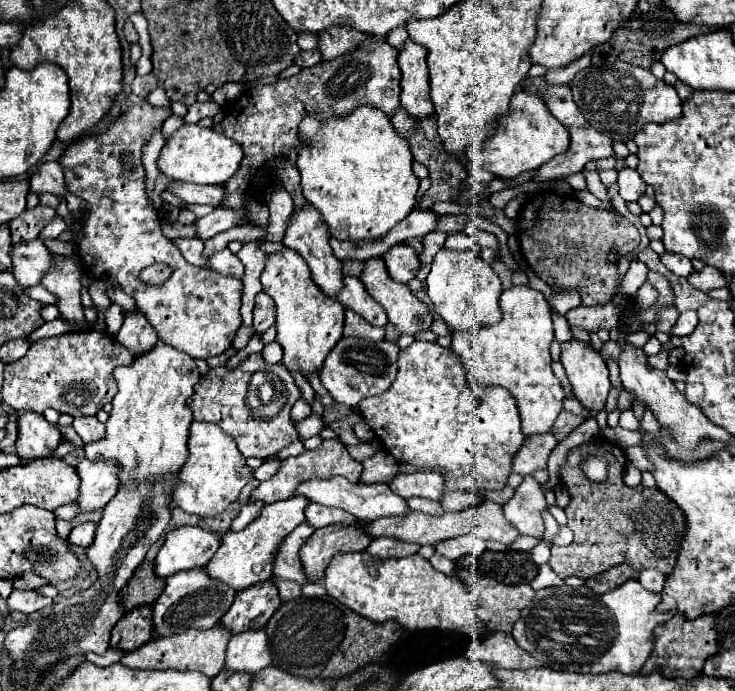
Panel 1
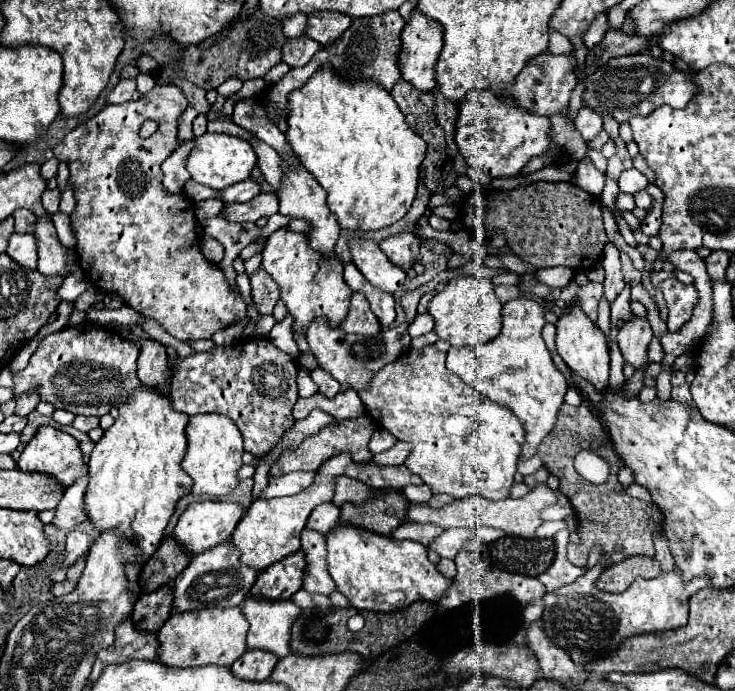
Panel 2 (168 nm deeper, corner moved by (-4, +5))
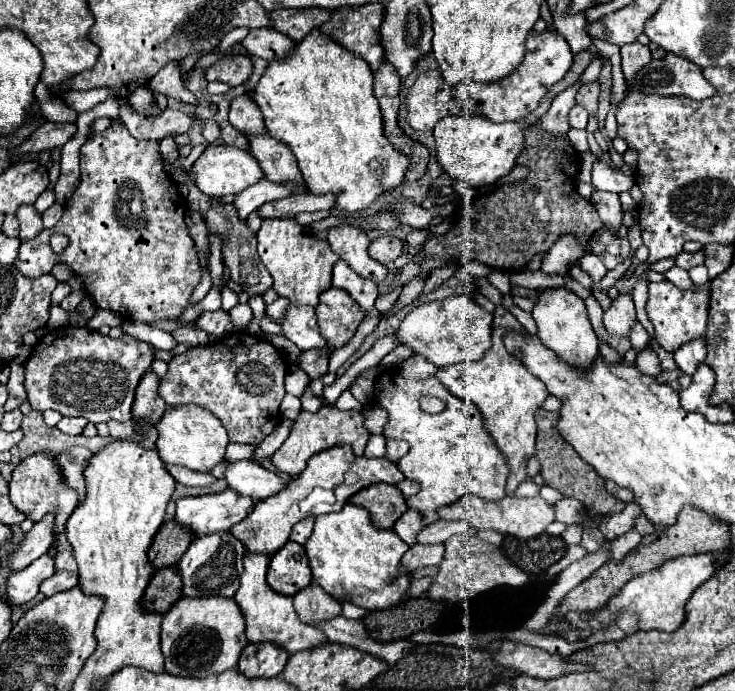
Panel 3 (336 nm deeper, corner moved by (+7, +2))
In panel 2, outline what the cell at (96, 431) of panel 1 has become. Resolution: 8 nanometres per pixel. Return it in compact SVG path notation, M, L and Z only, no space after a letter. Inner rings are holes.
M75 417L73 427L79 429L79 431L85 431L85 433L87 433L87 431L99 427L99 417Z

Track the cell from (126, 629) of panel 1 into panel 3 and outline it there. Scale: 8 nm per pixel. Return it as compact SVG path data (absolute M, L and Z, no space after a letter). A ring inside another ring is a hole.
M160 568L154 572L146 594L144 594L144 608L148 612L164 614L176 600L182 598L182 578L180 572L172 568Z

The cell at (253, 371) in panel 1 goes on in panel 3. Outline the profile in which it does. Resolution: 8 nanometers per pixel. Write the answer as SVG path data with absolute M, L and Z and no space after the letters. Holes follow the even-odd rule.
M244 334L242 346L232 350L230 346L224 346L224 342L214 342L206 346L194 346L186 354L174 356L172 362L168 364L166 376L160 380L158 392L168 406L180 406L180 404L198 404L202 408L208 408L228 430L228 438L232 442L242 442L242 444L252 444L258 446L278 424L280 420L280 402L286 394L284 390L284 374L288 366L282 354L266 340Z

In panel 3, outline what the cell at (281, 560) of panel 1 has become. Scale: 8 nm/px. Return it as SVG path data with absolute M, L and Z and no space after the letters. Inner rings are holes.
M318 584L300 590L294 596L294 608L302 624L320 624L342 614L342 604L336 602Z

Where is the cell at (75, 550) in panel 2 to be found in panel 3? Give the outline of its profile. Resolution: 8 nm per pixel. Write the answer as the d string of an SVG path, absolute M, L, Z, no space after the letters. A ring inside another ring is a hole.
M48 554L40 556L32 566L24 568L22 572L14 572L6 580L6 602L10 606L22 606L30 602L38 594L38 586L42 580L54 574L54 560Z

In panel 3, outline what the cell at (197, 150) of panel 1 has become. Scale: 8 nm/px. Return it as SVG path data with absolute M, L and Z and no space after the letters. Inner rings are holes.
M210 146L194 162L194 176L196 176L196 186L206 196L236 196L248 186L260 182L264 178L264 172L258 160L246 150L240 150L234 146Z

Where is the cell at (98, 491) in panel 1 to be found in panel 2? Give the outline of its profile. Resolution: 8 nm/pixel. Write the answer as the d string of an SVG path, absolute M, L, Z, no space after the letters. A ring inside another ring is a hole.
M87 475L79 477L63 495L59 507L55 509L55 521L53 525L57 525L59 529L75 529L81 521L87 519L85 513L85 505L83 505L83 497L85 497L85 489L87 489Z

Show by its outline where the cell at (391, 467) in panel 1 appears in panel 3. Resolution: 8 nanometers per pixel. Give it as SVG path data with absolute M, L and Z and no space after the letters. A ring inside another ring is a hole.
M386 438L386 450L388 450L388 454L386 454L386 458L390 460L390 462L398 462L406 452L408 452L408 442L404 442L404 440L390 440L390 438Z

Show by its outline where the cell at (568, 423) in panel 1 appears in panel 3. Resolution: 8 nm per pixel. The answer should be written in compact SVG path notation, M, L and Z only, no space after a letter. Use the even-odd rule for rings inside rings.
M542 408L536 410L536 426L538 426L538 436L536 436L536 458L542 464L542 478L546 482L546 486L552 486L556 490L560 490L566 498L576 498L580 500L588 510L594 510L598 514L612 514L612 512L622 512L626 502L614 498L612 494L606 492L604 486L604 478L598 476L598 472L586 464L576 450L560 436L560 432L556 430L556 420L558 420L558 412L546 412Z

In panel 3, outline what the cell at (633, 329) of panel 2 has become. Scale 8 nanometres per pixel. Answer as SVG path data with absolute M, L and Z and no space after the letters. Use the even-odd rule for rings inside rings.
M620 292L610 308L604 312L604 326L610 334L628 336L632 324L636 322L636 310L632 304L632 296L628 292Z

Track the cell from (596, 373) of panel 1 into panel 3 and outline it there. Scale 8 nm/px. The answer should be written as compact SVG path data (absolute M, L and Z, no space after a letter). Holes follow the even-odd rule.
M546 288L538 294L538 302L532 310L532 316L538 326L538 338L542 340L544 346L554 350L572 366L590 368L598 354L598 338L588 320L588 312L582 298L578 298L568 288Z

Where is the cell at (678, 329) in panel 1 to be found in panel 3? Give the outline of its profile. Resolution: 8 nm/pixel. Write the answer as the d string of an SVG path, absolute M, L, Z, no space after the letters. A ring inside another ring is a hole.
M664 280L658 284L648 284L650 296L646 302L646 312L656 330L656 342L666 352L676 352L682 344L700 338L706 332L710 286L694 286L690 290L680 290L678 286Z

